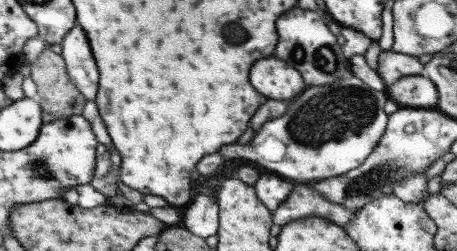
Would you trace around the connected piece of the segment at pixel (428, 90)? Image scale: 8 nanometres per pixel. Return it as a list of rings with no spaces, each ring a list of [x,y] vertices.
[[[408,76],[386,87],[385,93],[401,107],[435,108],[438,101],[437,88],[426,76]]]

